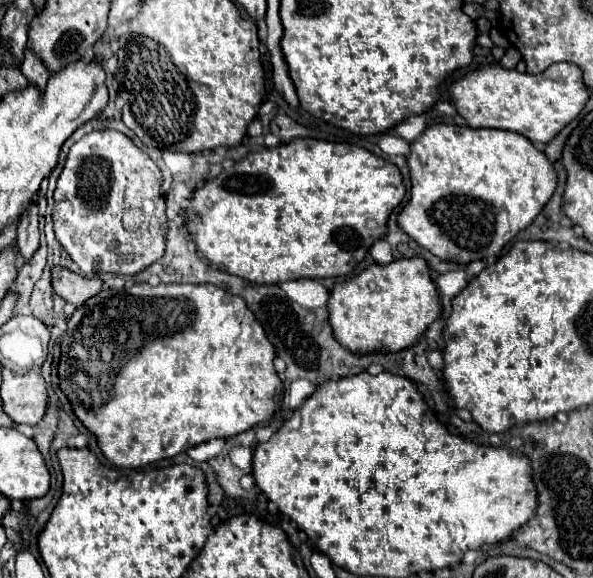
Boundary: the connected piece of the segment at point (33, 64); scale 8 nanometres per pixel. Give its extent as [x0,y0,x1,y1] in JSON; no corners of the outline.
[21,48,49,90]

